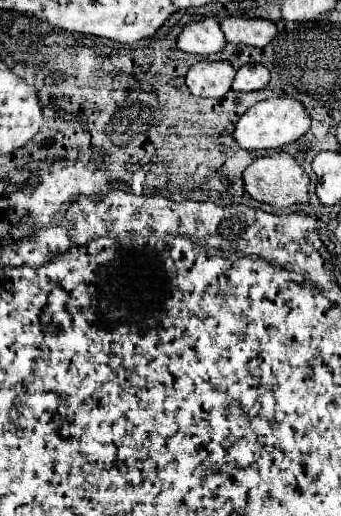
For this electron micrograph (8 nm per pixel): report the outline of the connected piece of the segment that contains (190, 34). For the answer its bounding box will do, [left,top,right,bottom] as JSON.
[178,18,226,56]

